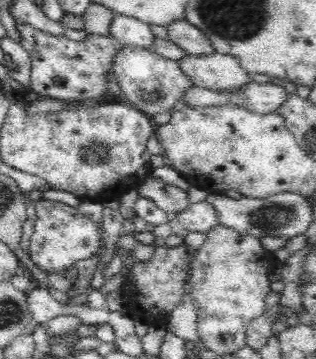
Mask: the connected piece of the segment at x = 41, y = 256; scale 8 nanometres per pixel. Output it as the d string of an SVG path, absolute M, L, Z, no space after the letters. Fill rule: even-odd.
M41 197L35 206L38 219L30 239L29 260L36 266L36 270L43 274L64 276L67 270L74 268L76 261L84 261L96 255L105 236L102 225L93 223L86 215L78 212L76 207L58 201L49 201Z

